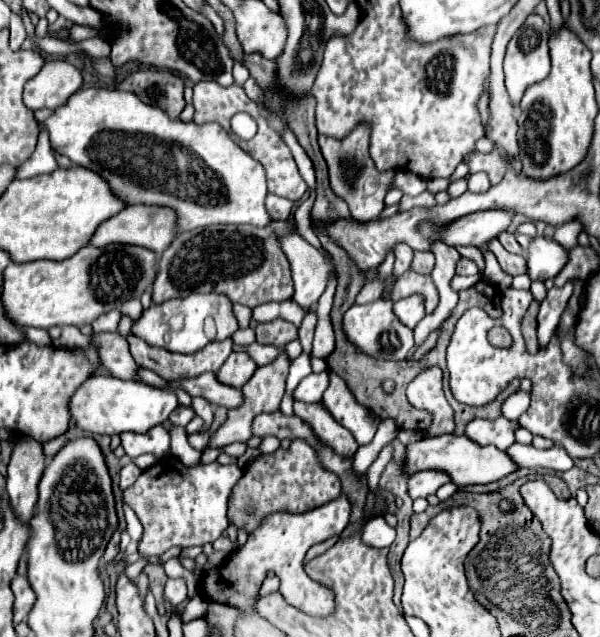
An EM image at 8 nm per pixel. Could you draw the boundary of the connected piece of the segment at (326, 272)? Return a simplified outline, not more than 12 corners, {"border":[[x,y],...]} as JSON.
{"border":[[296,230],[280,236],[292,300],[310,308],[338,276],[330,252]]}

